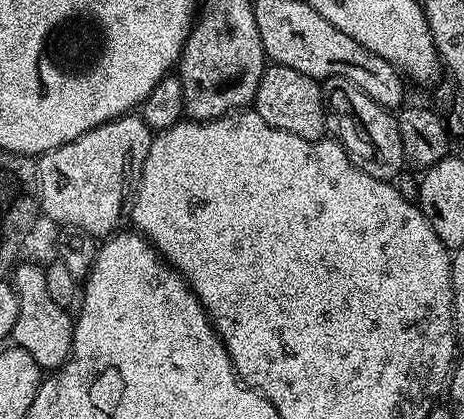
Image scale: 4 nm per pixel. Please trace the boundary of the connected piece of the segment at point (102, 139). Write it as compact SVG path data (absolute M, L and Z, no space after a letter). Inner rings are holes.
M140 114L120 115L117 119L107 121L83 137L75 137L59 149L51 149L36 160L38 185L40 187L40 214L45 219L54 219L57 223L70 223L73 229L85 231L94 237L108 237L118 230L117 222L121 219L121 210L126 210L127 195L125 190L132 188L141 178L147 153L153 144L154 132L142 121Z

